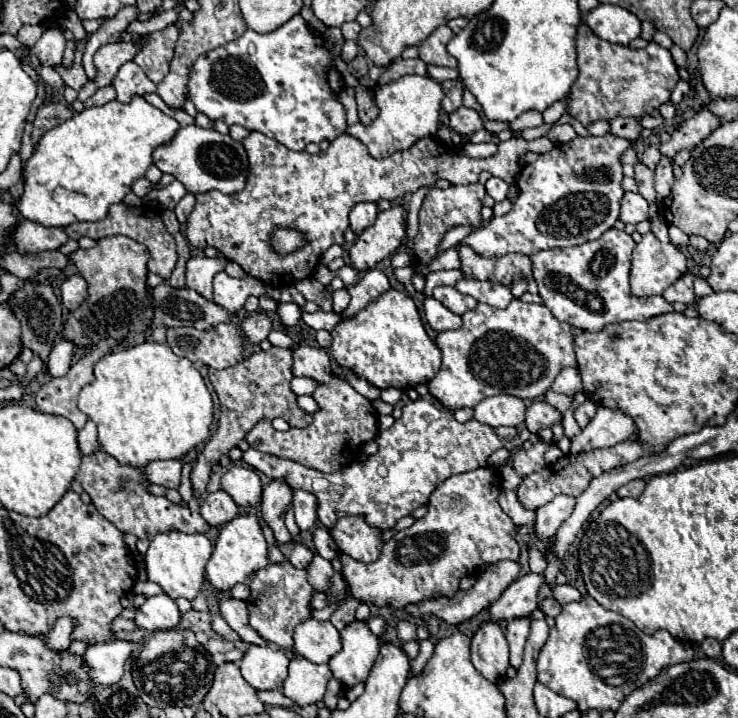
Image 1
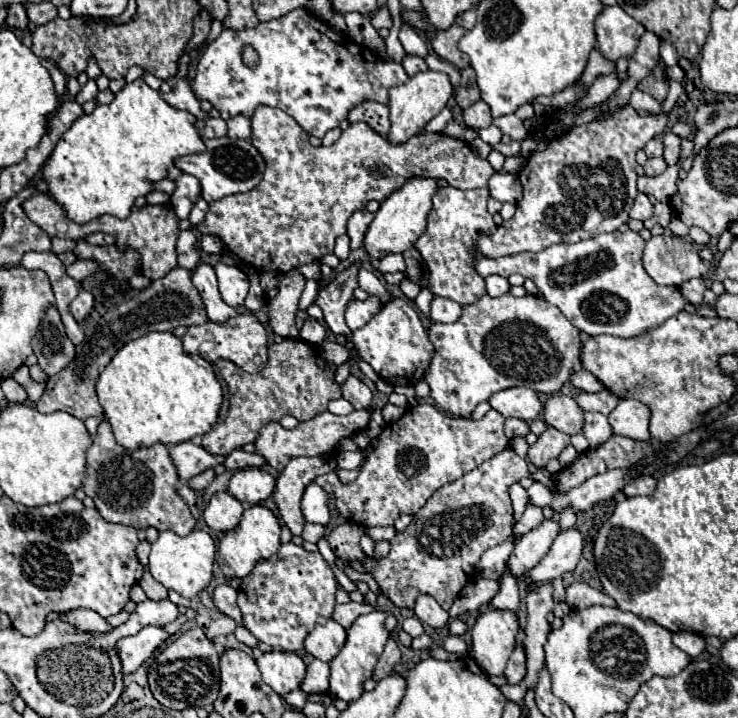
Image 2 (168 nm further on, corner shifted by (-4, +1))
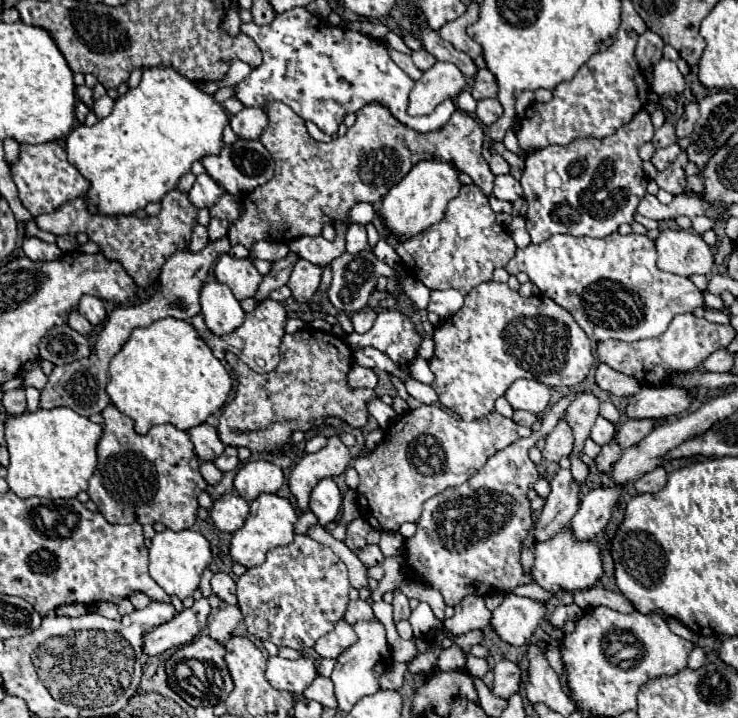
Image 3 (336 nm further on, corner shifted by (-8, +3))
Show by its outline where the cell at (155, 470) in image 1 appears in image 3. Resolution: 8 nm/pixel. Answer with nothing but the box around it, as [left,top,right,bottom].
[189,422,225,460]

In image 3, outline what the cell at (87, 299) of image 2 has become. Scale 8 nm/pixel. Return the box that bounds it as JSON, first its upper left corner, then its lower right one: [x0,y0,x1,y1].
[79,296,107,326]

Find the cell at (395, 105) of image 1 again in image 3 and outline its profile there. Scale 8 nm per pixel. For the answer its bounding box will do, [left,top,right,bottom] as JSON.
[407,62,465,116]

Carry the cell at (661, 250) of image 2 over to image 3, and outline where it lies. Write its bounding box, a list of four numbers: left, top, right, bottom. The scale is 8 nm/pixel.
[655,228,713,276]

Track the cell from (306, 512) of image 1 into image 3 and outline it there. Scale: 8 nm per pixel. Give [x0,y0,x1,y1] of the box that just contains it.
[309,478,343,526]

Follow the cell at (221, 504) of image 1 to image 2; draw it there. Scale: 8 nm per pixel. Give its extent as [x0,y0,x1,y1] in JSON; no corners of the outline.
[203,492,243,530]

